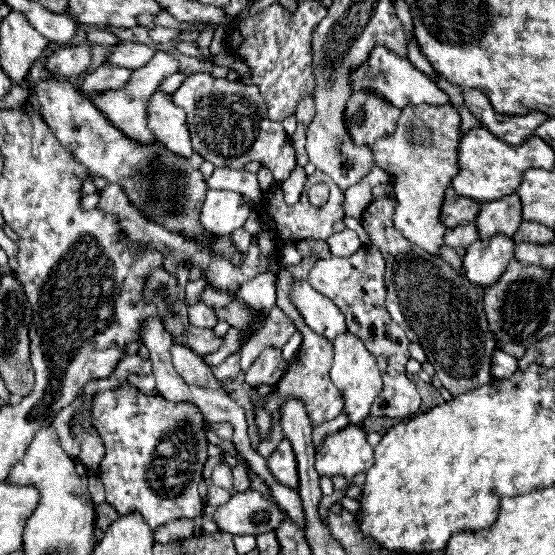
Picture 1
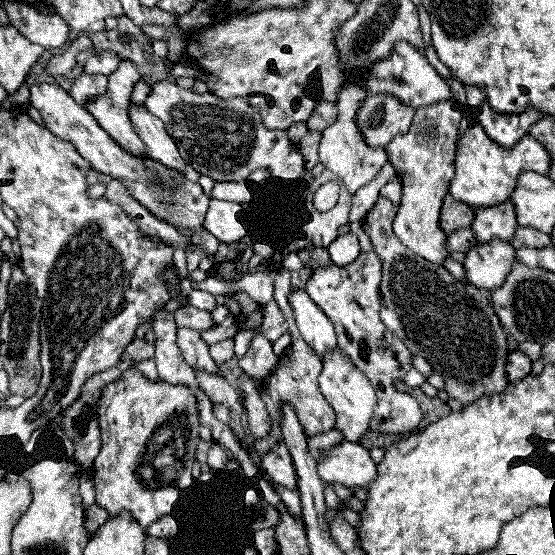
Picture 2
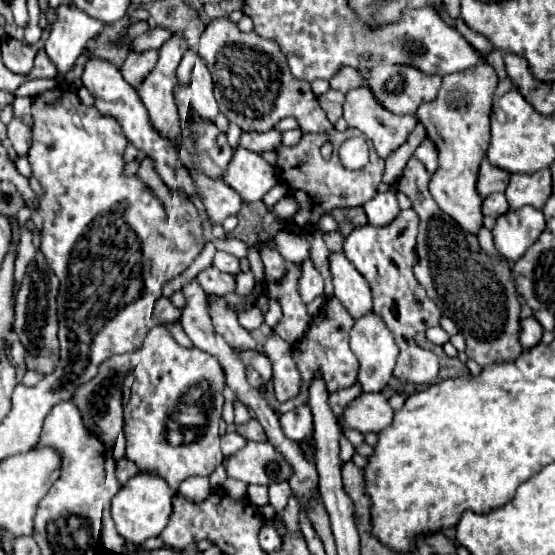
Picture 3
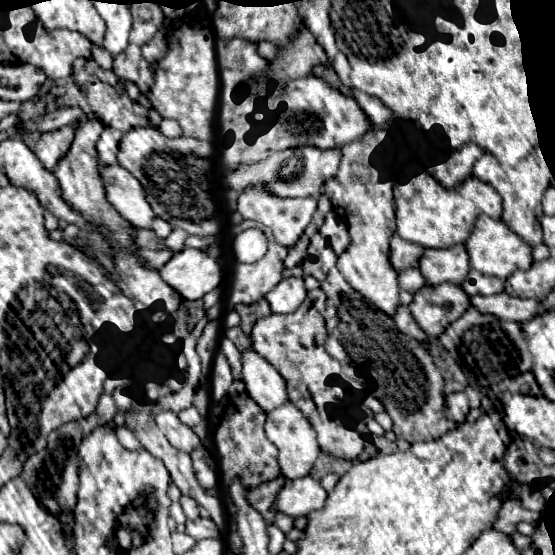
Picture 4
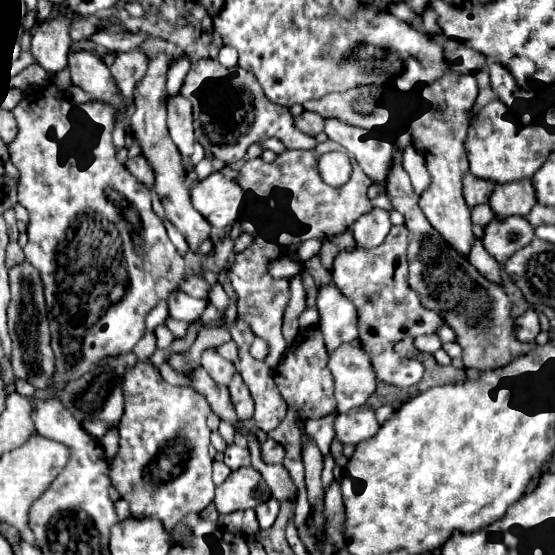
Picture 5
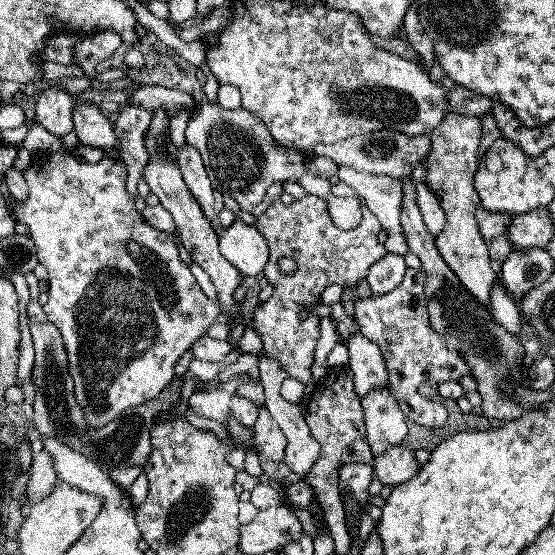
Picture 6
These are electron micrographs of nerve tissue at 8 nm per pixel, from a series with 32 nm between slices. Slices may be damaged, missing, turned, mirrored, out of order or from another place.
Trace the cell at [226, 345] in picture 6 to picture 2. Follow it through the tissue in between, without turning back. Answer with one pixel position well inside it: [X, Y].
[186, 316]

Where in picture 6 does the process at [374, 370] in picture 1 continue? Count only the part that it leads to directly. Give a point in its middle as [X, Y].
[385, 426]

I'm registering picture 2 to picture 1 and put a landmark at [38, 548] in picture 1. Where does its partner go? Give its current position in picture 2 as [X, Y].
[26, 551]

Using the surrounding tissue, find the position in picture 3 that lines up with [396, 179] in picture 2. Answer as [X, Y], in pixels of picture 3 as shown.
[428, 142]

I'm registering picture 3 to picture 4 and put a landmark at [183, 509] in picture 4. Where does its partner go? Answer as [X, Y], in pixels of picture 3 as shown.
[233, 409]

